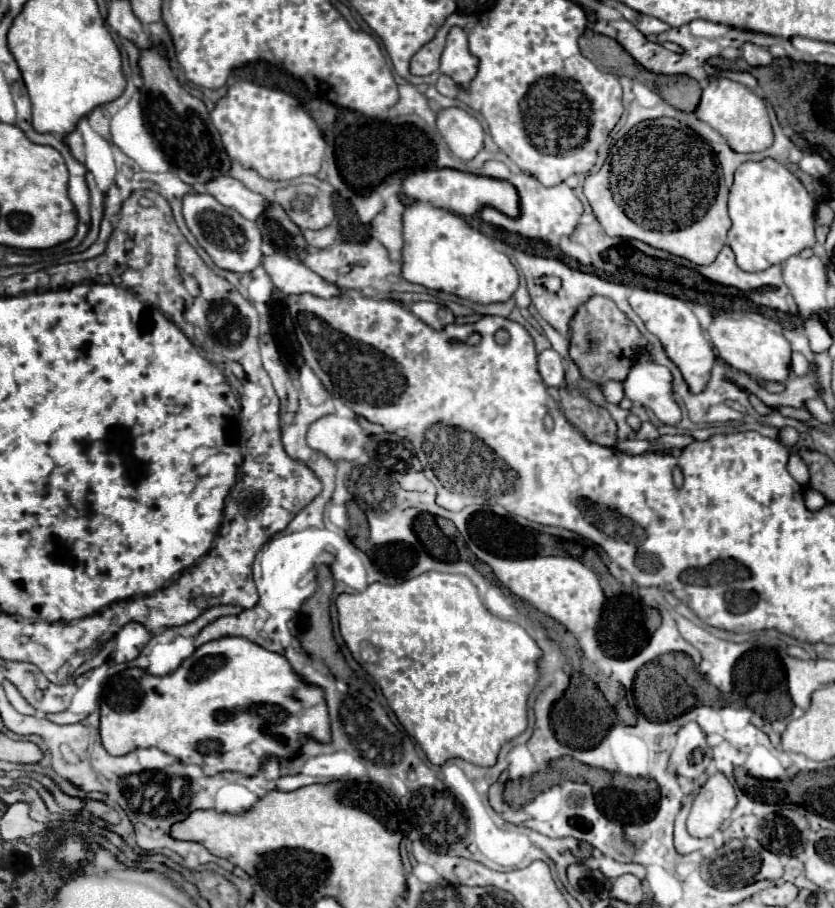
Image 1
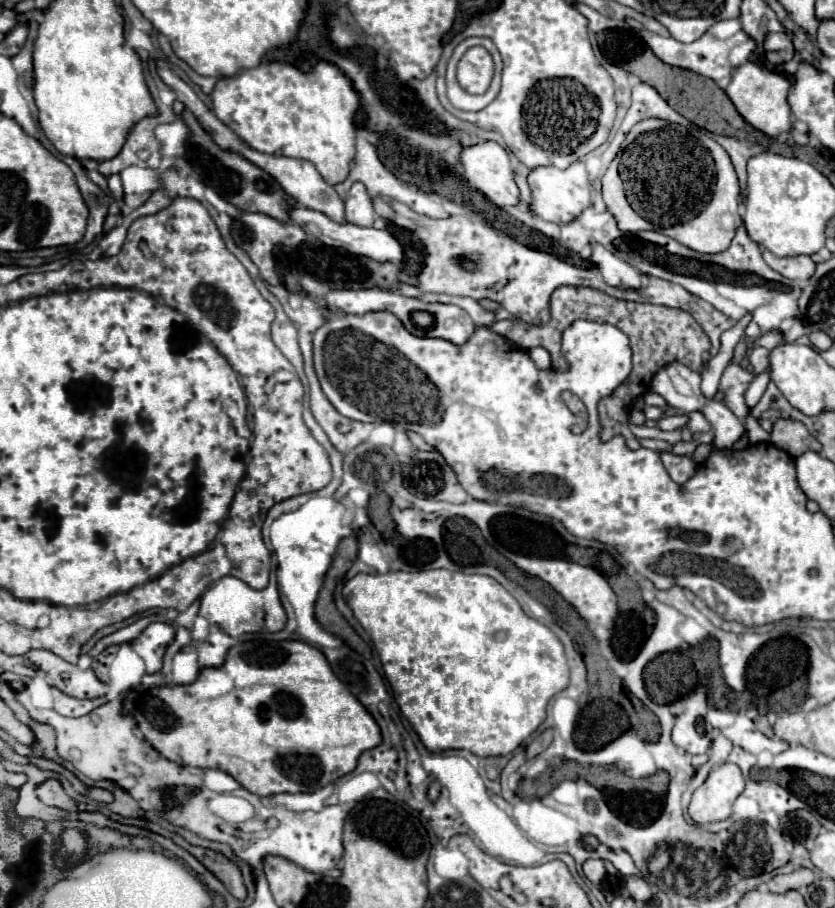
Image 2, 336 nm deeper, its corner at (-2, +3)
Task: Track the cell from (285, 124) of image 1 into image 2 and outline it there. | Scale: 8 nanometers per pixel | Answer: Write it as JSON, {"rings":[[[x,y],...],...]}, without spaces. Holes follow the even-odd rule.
{"rings":[[[320,60],[312,72],[300,72],[286,62],[260,64],[232,78],[218,80],[212,102],[214,114],[250,148],[264,154],[308,160],[332,186],[346,180],[356,154],[354,114],[360,108],[360,94],[334,64]],[[282,66],[286,68],[286,80],[282,80]]]}

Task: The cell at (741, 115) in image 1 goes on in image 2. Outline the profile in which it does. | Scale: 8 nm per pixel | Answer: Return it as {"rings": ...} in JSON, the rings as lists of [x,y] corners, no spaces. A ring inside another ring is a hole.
{"rings":[[[746,62],[734,70],[734,78],[726,88],[728,98],[734,102],[736,110],[742,114],[746,122],[750,122],[754,128],[768,136],[780,136],[792,130],[792,120],[790,120],[790,106],[786,102],[788,90],[790,90],[790,80],[784,74],[770,72],[764,66],[758,66],[754,62]]]}

